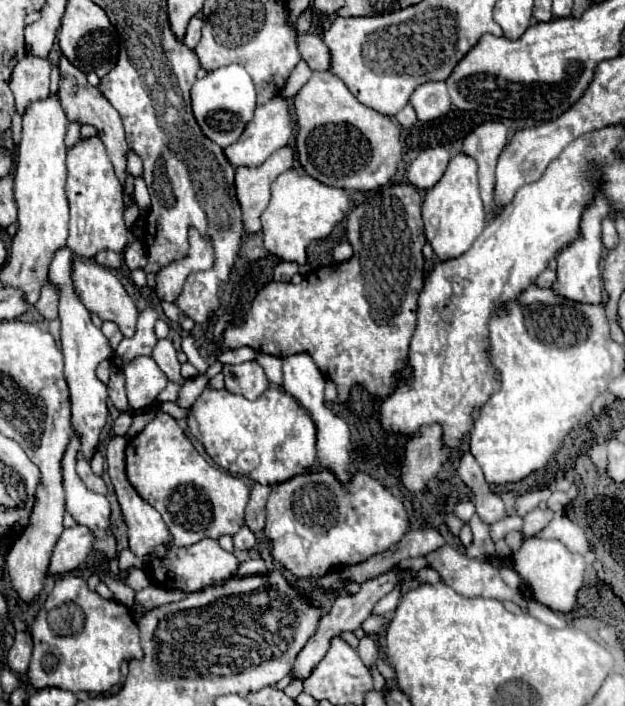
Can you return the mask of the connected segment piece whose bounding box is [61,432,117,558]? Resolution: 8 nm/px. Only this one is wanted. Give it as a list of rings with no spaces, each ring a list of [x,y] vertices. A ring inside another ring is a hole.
[[[73,432],[71,434],[71,440],[69,440],[69,446],[63,454],[63,460],[61,460],[61,470],[63,470],[63,488],[65,488],[65,508],[67,512],[75,518],[77,524],[83,524],[83,526],[89,526],[93,530],[93,534],[97,534],[97,546],[93,546],[97,552],[101,552],[105,558],[111,558],[117,554],[115,550],[115,538],[107,534],[107,528],[109,528],[109,502],[103,494],[97,494],[89,488],[85,488],[85,484],[81,482],[81,478],[77,476],[75,472],[75,464],[77,464],[77,452],[79,452],[79,446],[81,446],[81,440],[79,436]]]

